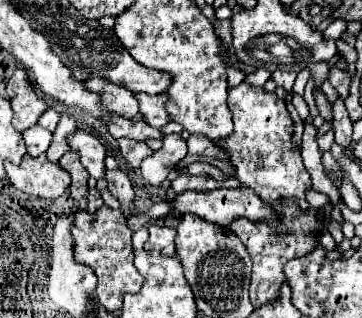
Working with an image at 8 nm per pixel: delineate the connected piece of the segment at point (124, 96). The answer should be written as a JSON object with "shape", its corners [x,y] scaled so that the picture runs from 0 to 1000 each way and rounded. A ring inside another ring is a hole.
{"shape":[[[249,245],[238,264],[243,264],[243,283],[265,283],[271,296],[282,296],[287,333],[298,333],[298,346],[309,346],[315,358],[370,371],[387,352],[370,289],[348,283],[343,270],[320,270],[309,258],[276,252],[276,245]]]}

